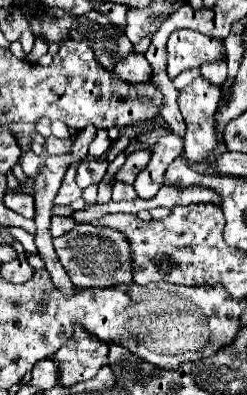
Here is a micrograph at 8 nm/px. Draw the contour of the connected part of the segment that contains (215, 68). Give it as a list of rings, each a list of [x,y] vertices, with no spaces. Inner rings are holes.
[[[207,63],[207,67],[201,67],[201,75],[207,77],[209,83],[213,83],[215,87],[221,87],[223,81],[225,81],[225,75],[227,75],[227,63]]]

